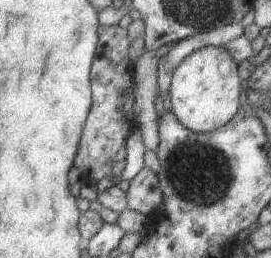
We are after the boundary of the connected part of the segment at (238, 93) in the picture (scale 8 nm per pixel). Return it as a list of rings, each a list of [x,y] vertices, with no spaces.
[[[211,45],[194,50],[178,64],[171,77],[169,94],[171,112],[182,127],[194,133],[213,132],[237,114],[243,99],[237,66],[223,47]]]

